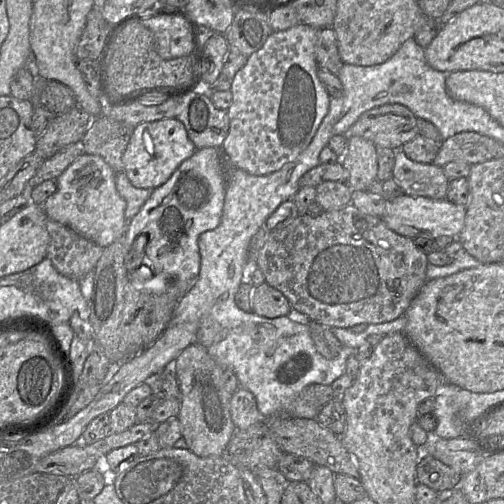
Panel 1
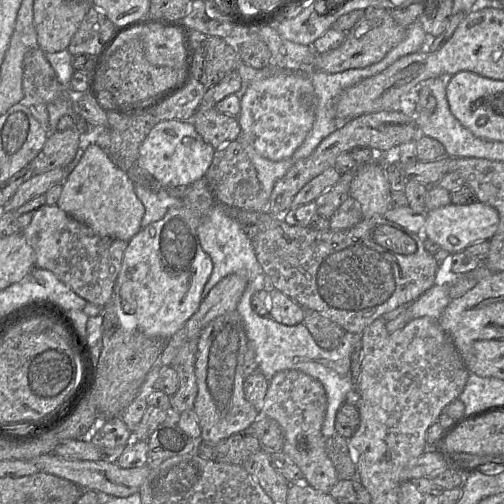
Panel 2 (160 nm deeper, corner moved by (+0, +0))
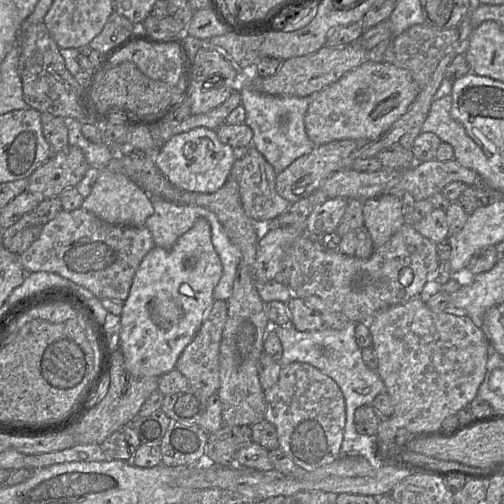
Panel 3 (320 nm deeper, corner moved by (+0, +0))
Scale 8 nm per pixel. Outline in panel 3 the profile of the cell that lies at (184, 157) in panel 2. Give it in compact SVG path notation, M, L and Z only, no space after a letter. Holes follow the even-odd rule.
M197 127L172 136L155 152L154 162L173 186L188 192L214 193L228 180L237 152L221 143L215 130Z

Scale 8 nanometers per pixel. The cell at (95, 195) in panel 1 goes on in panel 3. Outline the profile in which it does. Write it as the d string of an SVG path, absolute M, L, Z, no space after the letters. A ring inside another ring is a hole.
M102 168L90 194L84 198L82 209L103 221L120 226L142 227L154 213L151 196L122 173Z

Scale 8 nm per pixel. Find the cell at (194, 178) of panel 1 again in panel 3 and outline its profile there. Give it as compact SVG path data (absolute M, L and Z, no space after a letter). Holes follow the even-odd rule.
M199 218L170 250L155 246L141 261L120 315L120 342L127 371L135 377L161 377L175 369L185 347L194 339L214 302L213 292L222 275L222 264L211 242L211 227Z

